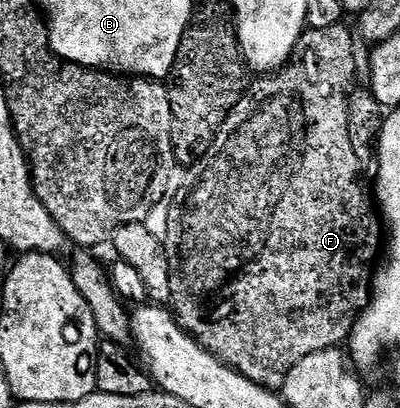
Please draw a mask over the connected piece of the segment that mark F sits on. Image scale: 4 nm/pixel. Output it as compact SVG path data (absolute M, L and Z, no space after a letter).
M340 23L320 29L304 28L286 65L270 75L260 76L259 82L256 85L254 82L244 92L243 98L233 107L225 123L219 128L219 134L215 136L211 150L194 165L195 182L192 180L186 186L166 218L168 221L165 248L171 264L169 305L175 320L218 361L223 362L230 369L235 369L245 379L272 391L282 390L289 371L293 371L293 367L297 367L297 363L301 363L305 355L342 346L348 340L356 323L357 314L368 300L369 282L376 268L375 256L379 253L381 221L376 214L376 218L371 214L372 202L369 200L368 190L366 193L362 183L359 182L359 153L355 150L354 139L351 138L353 130L349 123L347 106L347 98L356 84L355 41L357 42L357 39L345 26L346 24Z

